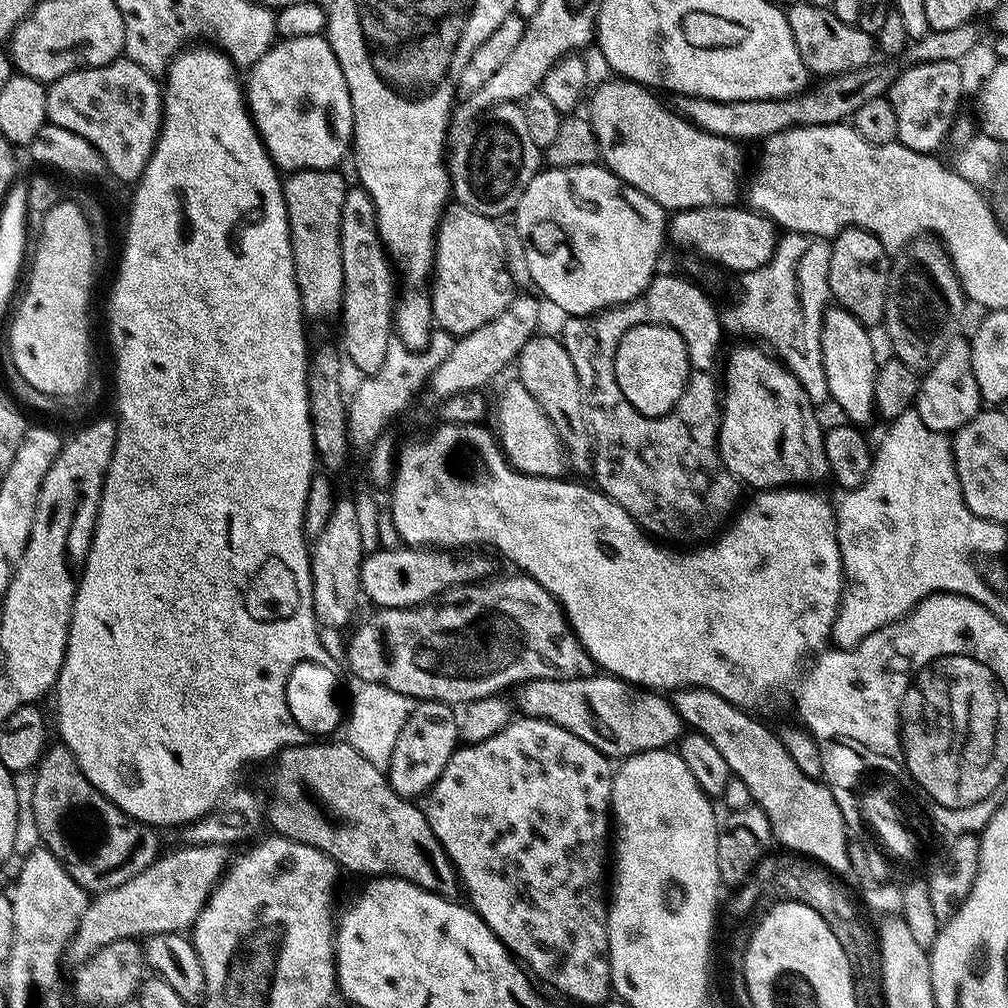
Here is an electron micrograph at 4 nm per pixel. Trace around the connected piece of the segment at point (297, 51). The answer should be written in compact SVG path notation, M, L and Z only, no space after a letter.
M323 35L290 37L273 44L246 76L246 99L252 121L277 169L291 174L307 168L335 169L349 155L354 130L354 114L350 106L350 90L338 66L338 58Z

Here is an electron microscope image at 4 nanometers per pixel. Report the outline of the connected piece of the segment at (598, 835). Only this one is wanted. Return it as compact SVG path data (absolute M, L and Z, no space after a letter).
M524 716L523 718L513 719L512 723L507 724L502 731L494 734L494 738L486 738L477 744L464 744L457 747L456 753L450 758L450 762L446 762L446 770L442 770L442 774L434 782L434 786L427 793L426 813L430 826L438 842L441 843L442 850L448 855L450 863L456 870L459 883L462 885L463 891L468 891L466 897L467 903L482 918L482 922L486 922L486 926L490 926L490 930L496 937L508 947L508 951L520 961L521 965L541 985L549 984L556 992L561 992L568 1000L573 1000L576 1004L600 1004L603 1005L609 999L612 992L612 967L608 961L608 904L606 903L606 876L604 880L604 871L610 868L610 817L612 816L612 777L614 775L614 764L609 757L600 753L594 746L590 746L590 742L582 742L582 738L578 738L578 734L570 734L570 730L566 730L562 726L558 726L549 720L539 720L537 716Z

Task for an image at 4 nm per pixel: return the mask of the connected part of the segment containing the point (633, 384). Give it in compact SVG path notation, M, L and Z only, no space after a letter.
M643 323L622 336L614 355L615 374L626 400L647 417L665 416L682 396L691 372L688 348L676 329Z

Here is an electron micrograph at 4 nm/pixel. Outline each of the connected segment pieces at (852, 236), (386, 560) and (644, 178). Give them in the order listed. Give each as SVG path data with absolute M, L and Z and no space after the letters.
M861 228L842 230L831 241L830 247L832 253L830 254L830 266L828 267L828 290L831 299L839 307L850 310L850 314L854 314L854 318L858 318L858 322L862 322L865 326L883 325L884 310L888 306L890 253L884 249L882 242L878 242L878 238L874 238L874 234L870 234Z
M401 546L399 548L380 548L367 553L360 567L360 591L381 608L419 608L429 600L448 591L453 586L474 584L483 581L492 568L492 560L488 556L479 556L476 550L445 550L431 546Z
M623 78L611 79L591 89L592 105L586 109L594 134L598 138L603 167L622 178L625 184L634 186L642 194L654 198L654 202L658 202L666 210L732 206L739 201L736 200L739 196L741 199L742 181L745 179L745 145L741 141L727 140L694 126L669 105L668 109L656 97L659 95L643 84L635 84L633 80Z

